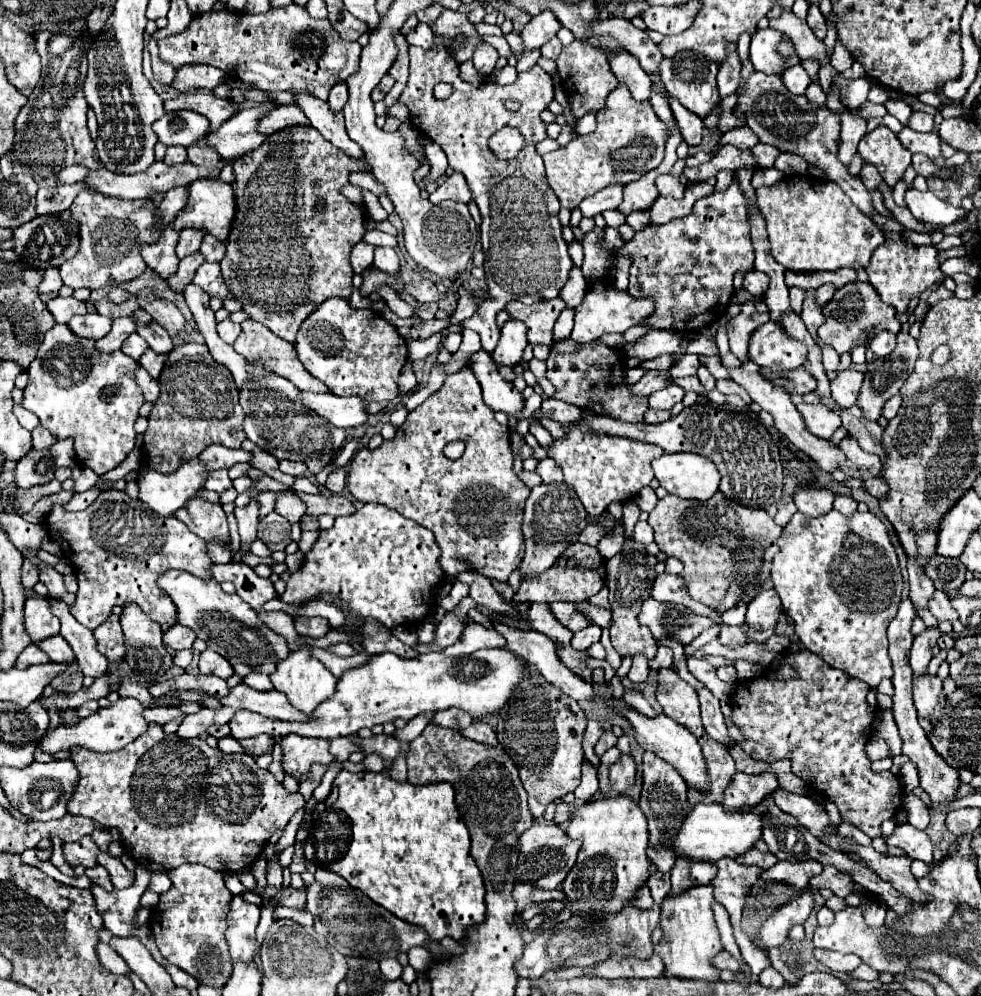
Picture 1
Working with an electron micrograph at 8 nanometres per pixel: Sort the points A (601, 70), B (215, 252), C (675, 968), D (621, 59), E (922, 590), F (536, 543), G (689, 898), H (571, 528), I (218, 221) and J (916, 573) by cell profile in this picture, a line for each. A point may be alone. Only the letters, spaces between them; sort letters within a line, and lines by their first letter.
A
B
C G
D
E J
F H
I

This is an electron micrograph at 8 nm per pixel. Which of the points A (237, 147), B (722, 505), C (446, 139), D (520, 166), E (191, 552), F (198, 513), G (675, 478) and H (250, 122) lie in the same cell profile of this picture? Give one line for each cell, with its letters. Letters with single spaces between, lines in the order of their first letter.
A H
B
C D
E
F
G

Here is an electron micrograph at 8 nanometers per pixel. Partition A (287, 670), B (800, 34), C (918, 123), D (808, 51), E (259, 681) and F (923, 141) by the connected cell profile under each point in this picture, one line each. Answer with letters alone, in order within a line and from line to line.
A
B D
C
E
F

